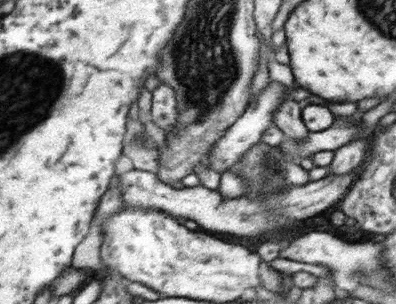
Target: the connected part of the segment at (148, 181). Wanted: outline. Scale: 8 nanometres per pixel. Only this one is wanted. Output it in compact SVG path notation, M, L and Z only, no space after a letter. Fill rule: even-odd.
M368 151L366 157L354 170L336 177L324 177L316 181L308 181L304 185L288 186L283 191L271 193L263 199L246 199L236 197L234 199L223 199L217 191L206 189L202 185L197 187L184 187L174 189L172 185L160 179L159 174L153 171L141 171L132 169L116 177L120 183L119 191L126 206L138 207L138 209L152 209L152 211L164 211L168 215L184 217L197 223L199 230L218 231L218 233L230 233L238 237L258 237L274 231L274 229L290 223L290 221L303 221L313 215L325 215L335 208L347 191L350 190L352 182L363 173L364 166L370 162L372 153Z

